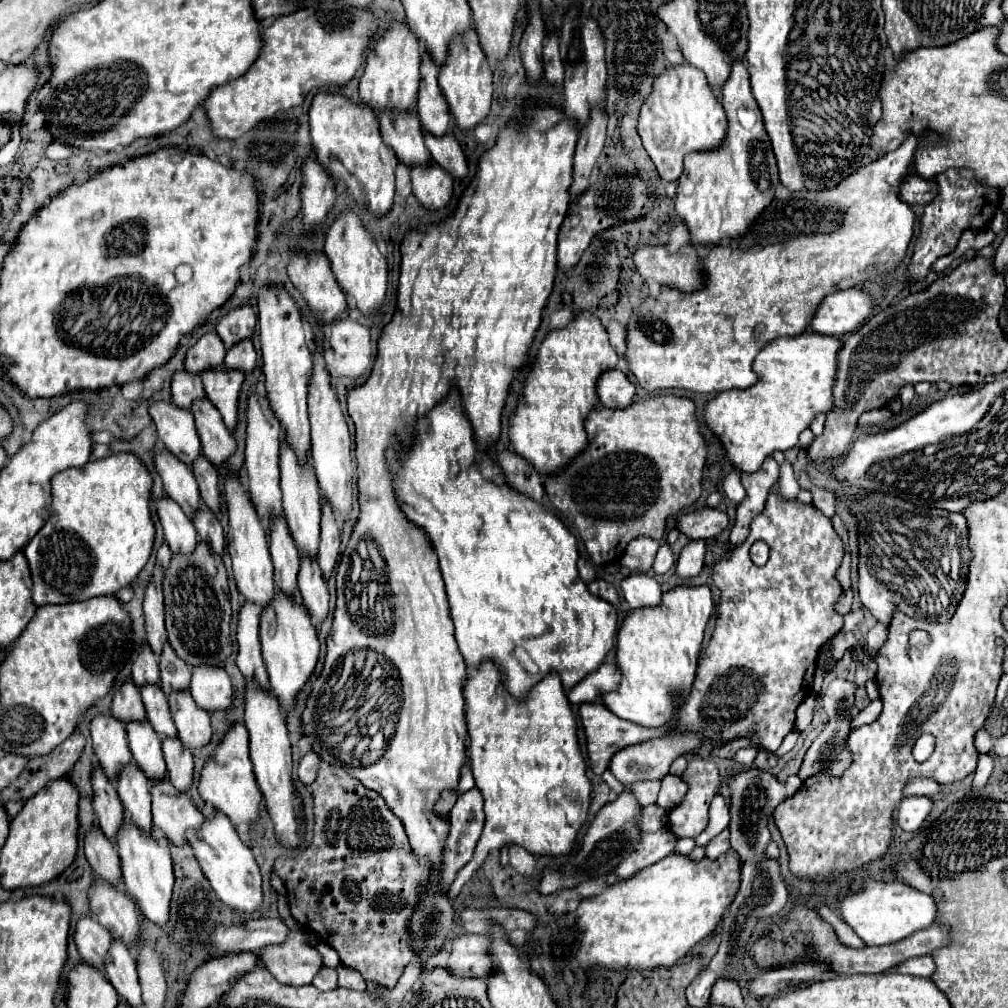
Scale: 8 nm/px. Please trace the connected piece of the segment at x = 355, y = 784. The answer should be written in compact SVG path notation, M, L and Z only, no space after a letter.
M325 765L319 769L317 773L317 779L313 781L311 785L311 793L313 793L313 799L315 799L315 831L313 831L313 841L309 847L301 849L295 857L279 857L275 861L275 873L283 879L285 883L285 889L287 889L287 899L289 899L289 909L291 909L291 915L297 919L299 925L303 925L305 929L311 929L315 931L323 943L331 945L339 957L341 957L341 963L347 965L347 967L353 967L357 969L365 981L375 981L387 989L393 989L405 969L405 965L411 961L411 945L409 945L409 929L407 929L407 923L409 923L409 917L413 913L413 907L417 903L417 897L419 897L419 889L421 885L425 885L425 881L429 879L429 861L427 859L417 859L411 851L411 845L407 841L407 835L405 835L405 829L403 829L403 823L389 811L389 807L385 805L385 801L379 797L379 793L367 789L365 785L361 785L361 781L357 781L355 777L351 777L343 767L339 765Z

